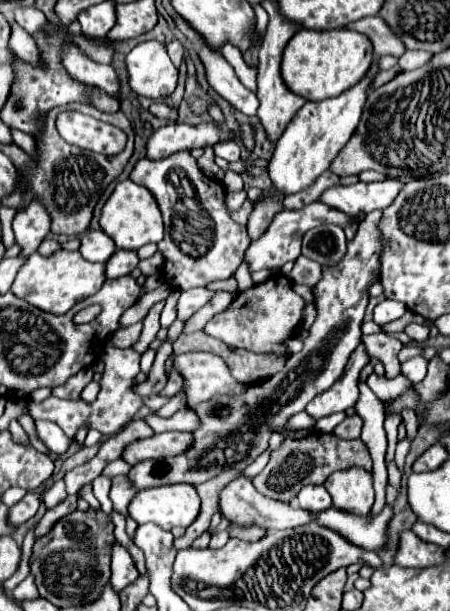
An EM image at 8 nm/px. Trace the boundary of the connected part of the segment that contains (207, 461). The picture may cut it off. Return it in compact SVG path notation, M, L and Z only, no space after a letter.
M382 210L368 212L358 226L356 238L348 242L344 260L338 266L322 270L322 280L314 286L314 304L318 316L308 330L304 350L292 354L286 360L284 370L260 384L254 384L248 392L240 396L218 396L200 404L196 408L196 414L200 416L202 424L194 432L194 446L186 454L180 454L176 458L148 460L140 462L140 466L134 466L128 476L138 490L178 482L196 486L200 482L206 482L208 478L214 478L222 470L244 470L268 448L272 428L282 426L292 414L302 412L306 404L316 398L316 394L322 394L340 378L352 350L360 344L362 338L360 326L368 304L366 288L378 280L378 258L382 250L378 232L380 216Z

